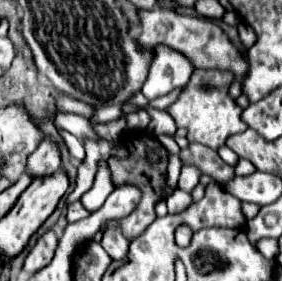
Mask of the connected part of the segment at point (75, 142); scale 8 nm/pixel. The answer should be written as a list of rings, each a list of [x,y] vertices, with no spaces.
[[[58,128],[58,131],[62,136],[70,155],[77,159],[79,162],[82,162],[82,160],[85,158],[84,143],[77,139],[74,135],[61,128]]]

